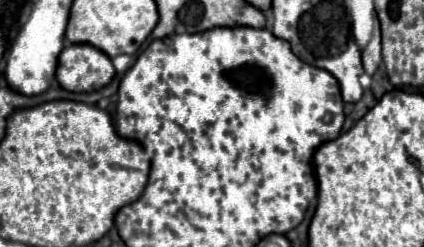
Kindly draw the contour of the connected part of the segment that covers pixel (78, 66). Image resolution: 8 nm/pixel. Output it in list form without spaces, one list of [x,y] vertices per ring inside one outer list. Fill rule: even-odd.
[[[71,44],[59,54],[57,82],[69,92],[101,90],[113,74],[111,60],[89,44]]]

